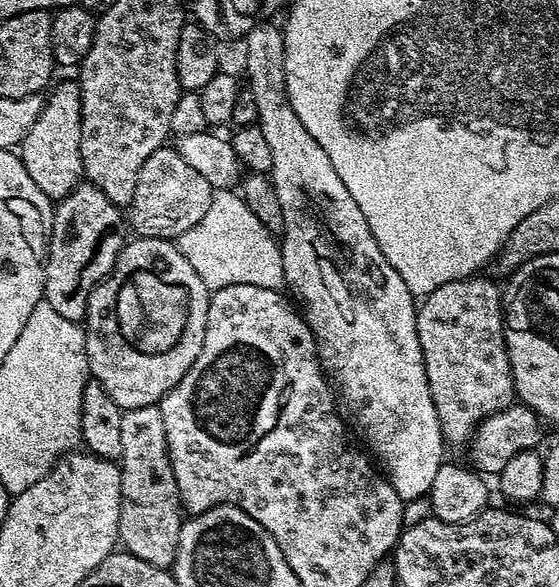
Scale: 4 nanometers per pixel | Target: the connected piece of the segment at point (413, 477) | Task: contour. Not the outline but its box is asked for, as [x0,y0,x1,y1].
[242,21,445,503]

